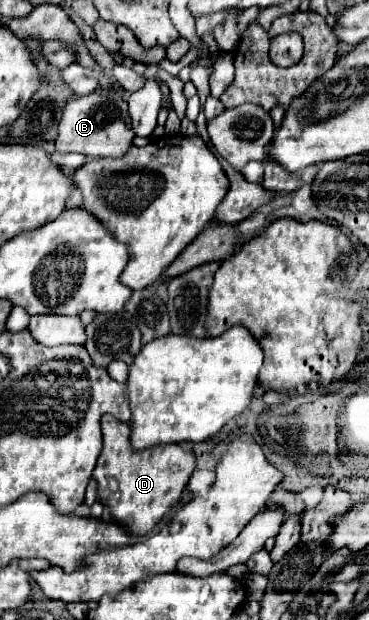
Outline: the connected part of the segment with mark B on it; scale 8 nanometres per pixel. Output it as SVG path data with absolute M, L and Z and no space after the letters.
M99 92L85 94L85 96L73 96L63 110L61 122L57 126L57 138L55 148L59 152L77 152L85 156L99 156L99 158L121 158L129 148L133 140L133 130L127 128L123 118L111 120L105 114L105 98Z

